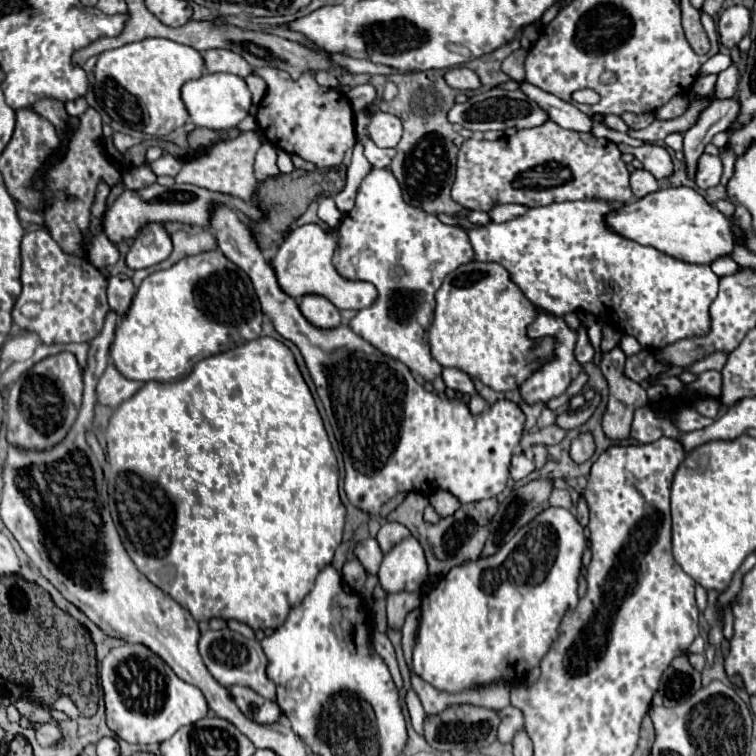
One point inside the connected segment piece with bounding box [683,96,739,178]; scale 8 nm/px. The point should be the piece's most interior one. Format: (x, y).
(721, 113)

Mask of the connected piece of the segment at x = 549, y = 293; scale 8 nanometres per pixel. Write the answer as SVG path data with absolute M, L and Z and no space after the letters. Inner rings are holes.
M583 200L583 202L555 202L555 204L549 204L549 206L539 206L539 208L531 208L527 214L523 214L521 218L515 218L515 220L509 220L509 222L503 222L503 224L487 224L487 226L481 226L477 230L469 230L469 240L473 244L473 250L475 250L475 260L479 262L499 262L503 264L509 272L511 272L511 278L513 282L521 288L521 292L533 302L537 304L539 308L555 314L555 316L565 316L569 312L591 312L595 314L603 324L609 324L609 326L617 326L621 332L625 334L631 334L639 340L639 344L643 348L661 348L661 346L667 346L667 344L673 344L681 338L689 338L689 336L701 336L701 334L707 334L709 332L709 306L713 302L713 298L717 296L717 282L719 278L713 274L713 270L707 266L707 264L689 264L689 262L683 262L683 260L677 260L673 256L667 256L655 248L649 248L649 246L641 246L633 240L627 240L627 238L621 238L619 234L615 234L611 228L605 226L603 218L607 212L611 210L617 210L621 208L623 204L609 204L609 202L597 202L597 200Z

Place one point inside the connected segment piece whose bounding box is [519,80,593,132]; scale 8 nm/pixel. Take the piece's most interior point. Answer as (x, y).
(566, 115)

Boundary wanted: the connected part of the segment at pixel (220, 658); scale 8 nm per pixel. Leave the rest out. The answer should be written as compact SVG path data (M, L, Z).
M229 628L225 630L207 630L203 632L201 640L199 640L199 652L203 656L203 662L207 666L207 670L213 674L213 678L221 684L221 686L233 686L233 684L241 684L247 686L251 690L255 690L259 696L277 702L277 690L275 684L267 678L267 656L261 648L261 644L257 640L247 640L245 636L241 636L239 632L233 632Z

